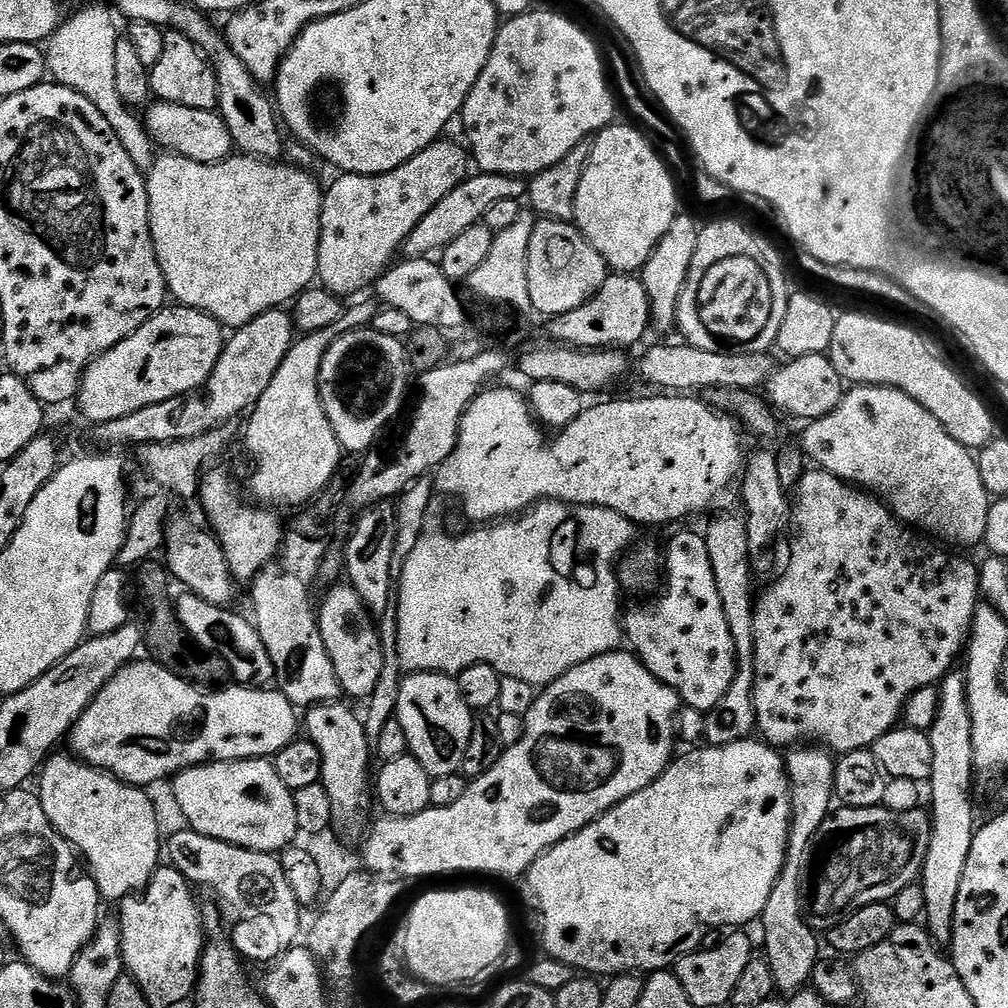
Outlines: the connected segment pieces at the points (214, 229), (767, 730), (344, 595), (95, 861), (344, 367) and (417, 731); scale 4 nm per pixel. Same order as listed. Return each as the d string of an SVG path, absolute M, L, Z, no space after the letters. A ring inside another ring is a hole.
M160 154L147 169L148 181L148 221L152 231L152 241L158 262L162 266L164 280L168 284L168 291L173 301L179 302L185 308L199 308L206 310L225 329L235 330L246 326L263 312L271 312L281 306L288 306L296 297L317 279L318 242L320 241L320 215L324 205L324 192L322 185L311 171L297 168L287 162L269 162L257 159L255 156L233 154L226 160L216 164L203 164L194 162L185 156L175 154Z
M808 470L808 471L805 471L805 472L804 472L804 474L803 474L803 476L802 476L802 478L801 478L801 480L800 480L800 483L799 483L799 484L798 484L798 485L797 485L797 486L796 486L796 487L795 487L795 489L794 489L794 496L795 496L795 495L796 495L796 496L797 496L797 498L798 498L798 499L800 499L800 508L799 508L799 504L798 504L798 511L797 511L797 512L796 512L796 513L795 513L795 516L794 516L794 531L793 531L793 532L792 532L792 533L791 533L791 536L790 536L790 543L791 543L791 546L792 546L792 561L791 561L791 562L790 562L790 566L789 566L789 567L788 567L788 569L787 569L787 570L785 570L785 572L784 572L784 573L783 573L783 574L781 574L781 575L780 575L780 579L779 579L779 580L773 580L773 581L771 581L771 583L769 583L769 584L768 584L768 585L767 585L767 587L765 587L765 588L768 588L768 589L766 589L766 590L765 590L765 592L764 592L764 593L762 593L762 594L761 594L761 596L760 596L760 593L759 593L759 596L758 596L758 599L757 599L757 600L756 600L756 601L755 601L755 605L756 605L756 613L755 613L755 614L754 614L754 670L755 670L755 671L756 671L756 681L755 681L755 682L754 682L754 710L755 710L755 711L756 711L756 726L757 726L757 729L758 729L758 732L759 732L759 735L760 735L760 736L761 736L761 737L763 737L763 739L764 739L764 740L765 740L765 741L767 741L767 743L769 743L769 744L771 744L771 745L772 745L772 747L773 747L773 748L775 748L775 749L777 749L777 750L788 750L788 749L791 749L791 748L792 748L792 747L793 747L793 746L823 746L823 747L824 747L824 748L825 748L825 749L827 749L827 751L829 751L829 752L831 752L831 753L833 753L833 754L843 754L843 753L845 753L845 752L863 752L863 751L865 751L865 750L868 750L868 749L871 749L871 747L872 747L872 744L873 744L873 743L874 743L874 742L878 742L878 738L882 738L882 734L886 734L886 733L887 733L887 732L889 732L889 731L890 731L890 729L892 729L892 728L895 728L895 727L897 727L897 725L899 725L899 724L900 724L900 723L901 723L901 720L902 720L902 717L903 717L903 714L904 714L904 707L906 707L906 705L907 705L907 704L908 704L908 700L909 700L909 699L910 699L910 698L911 698L911 696L912 696L912 695L913 695L913 694L915 694L915 692L917 692L917 691L918 691L918 690L922 690L922 689L923 689L923 688L931 688L931 687L933 687L933 686L936 686L936 685L939 685L939 683L940 683L940 681L941 681L941 680L943 680L943 679L944 679L944 677L945 677L945 676L947 676L947 675L948 675L948 673L949 673L949 672L951 672L951 671L953 671L953 668L954 668L954 665L955 665L955 664L952 664L952 663L954 663L954 662L955 662L955 660L956 660L956 655L958 655L958 654L959 654L959 652L960 652L960 655L961 655L961 652L962 652L962 649L963 649L963 648L964 648L964 647L965 647L965 645L967 645L967 642L968 642L968 637L969 637L969 636L971 636L971 634L972 634L972 619L973 619L973 618L974 618L974 614L975 614L975 613L976 613L976 606L977 606L977 604L979 604L979 603L981 603L981 600L982 600L982 597L981 597L981 592L980 592L980 584L979 584L979 576L980 576L980 570L979 570L979 567L977 567L977 565L976 565L976 564L975 564L975 563L974 563L974 564L973 564L973 565L972 565L972 564L971 564L971 562L970 562L970 561L968 561L968 560L967 560L967 558L966 558L966 557L964 557L964 556L960 556L960 557L956 557L956 556L951 556L951 554L950 554L950 553L948 553L948 552L943 552L943 550L942 550L942 549L940 549L940 548L935 548L935 546L936 546L936 547L940 547L940 546L937 546L937 545L936 545L936 544L935 544L935 543L933 543L933 541L932 541L932 540L931 540L931 539L928 539L928 538L925 538L925 537L924 537L924 536L923 536L923 535L920 535L920 534L917 534L917 533L916 533L916 532L915 532L915 531L913 531L913 529L912 529L912 528L911 528L911 527L909 527L909 525L907 525L907 524L905 524L905 523L903 523L903 522L901 522L901 521L899 521L899 520L897 520L897 519L896 519L896 517L895 517L895 516L893 516L893 514L892 514L892 510L891 510L891 508L889 508L889 507L888 507L888 505L887 505L887 504L885 504L885 503L884 503L884 501L883 501L883 500L881 500L881 499L879 499L879 498L877 498L877 497L875 497L875 496L873 496L873 495L871 495L871 494L869 494L869 493L868 493L868 492L867 492L867 491L864 491L864 490L861 490L861 489L859 489L859 488L857 488L857 487L855 487L855 486L853 486L853 485L851 485L851 484L847 484L847 483L846 483L846 482L845 482L845 481L844 481L844 480L839 480L839 479L838 479L838 477L837 477L837 476L835 476L835 475L834 475L834 474L830 474L830 473L829 473L829 472L822 472L822 471L819 471L819 470Z
M348 582L330 589L328 597L318 604L319 637L326 646L326 654L330 654L330 662L334 662L334 674L345 697L367 701L384 676L384 648L374 621L373 614Z
M72 754L49 756L38 773L39 780L38 795L46 818L81 857L84 855L88 859L87 871L96 883L101 897L105 901L119 902L127 896L143 892L150 878L162 864L160 820L156 817L155 802L144 793L147 791L140 786L125 784L123 780L103 772L101 768L91 768Z
M372 326L357 328L355 332L339 336L326 358L322 358L322 406L345 453L367 453L375 445L372 443L379 438L380 431L399 414L408 392L410 365L405 341L374 329Z
M414 672L403 678L400 693L394 697L394 718L402 722L410 755L422 762L433 778L457 775L464 761L466 746L470 746L474 713L466 702L462 702L456 676L442 672Z

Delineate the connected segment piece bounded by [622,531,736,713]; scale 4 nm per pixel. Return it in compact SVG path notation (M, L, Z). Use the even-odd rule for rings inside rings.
M699 531L697 533L680 532L669 542L668 552L666 548L666 583L663 585L663 592L664 597L661 598L660 604L654 605L653 608L636 608L633 612L625 611L623 613L623 639L626 641L627 647L640 657L641 662L646 666L646 670L650 670L650 674L654 674L654 678L658 678L666 686L670 686L670 690L677 692L680 695L681 701L687 707L702 713L709 712L711 708L718 706L718 702L722 702L722 697L726 695L726 690L730 690L730 682L734 682L736 651L734 650L734 642L730 638L730 626L726 626L726 614L722 614L722 598L718 598L718 582L714 580L714 566L710 566L710 550L706 550L706 542Z

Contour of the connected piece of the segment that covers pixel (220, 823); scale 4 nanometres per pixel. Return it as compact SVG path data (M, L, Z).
M271 759L198 764L177 772L171 784L172 796L193 832L225 840L239 848L273 854L283 852L298 836L293 791L278 778Z

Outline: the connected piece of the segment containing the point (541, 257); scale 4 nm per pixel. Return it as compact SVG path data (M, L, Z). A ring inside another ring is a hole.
M537 219L534 234L530 234L530 254L526 254L526 282L530 282L530 302L537 313L551 318L578 310L578 306L598 294L609 275L602 254L586 242L575 223Z

